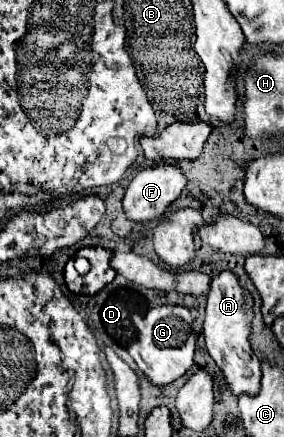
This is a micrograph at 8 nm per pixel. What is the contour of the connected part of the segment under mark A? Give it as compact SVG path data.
M222 270L210 282L208 290L208 306L204 320L204 338L206 348L218 368L224 372L230 390L240 396L242 392L254 394L260 386L260 360L250 346L250 330L254 318L254 302L248 290L242 288L238 276L232 270Z

